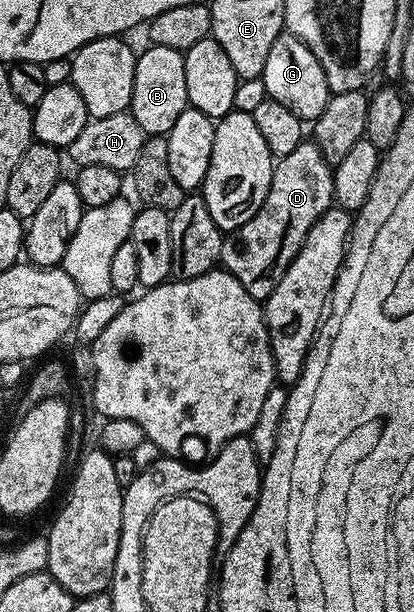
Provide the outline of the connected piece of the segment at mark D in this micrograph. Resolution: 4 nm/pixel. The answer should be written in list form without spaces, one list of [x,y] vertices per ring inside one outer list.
[[[314,141],[300,143],[294,153],[286,153],[286,157],[275,160],[272,184],[258,213],[237,231],[224,235],[220,263],[250,297],[261,301],[270,297],[278,281],[282,281],[282,273],[286,273],[298,249],[302,249],[302,241],[306,241],[306,233],[310,233],[314,221],[333,206],[332,173],[333,168],[324,160]]]

